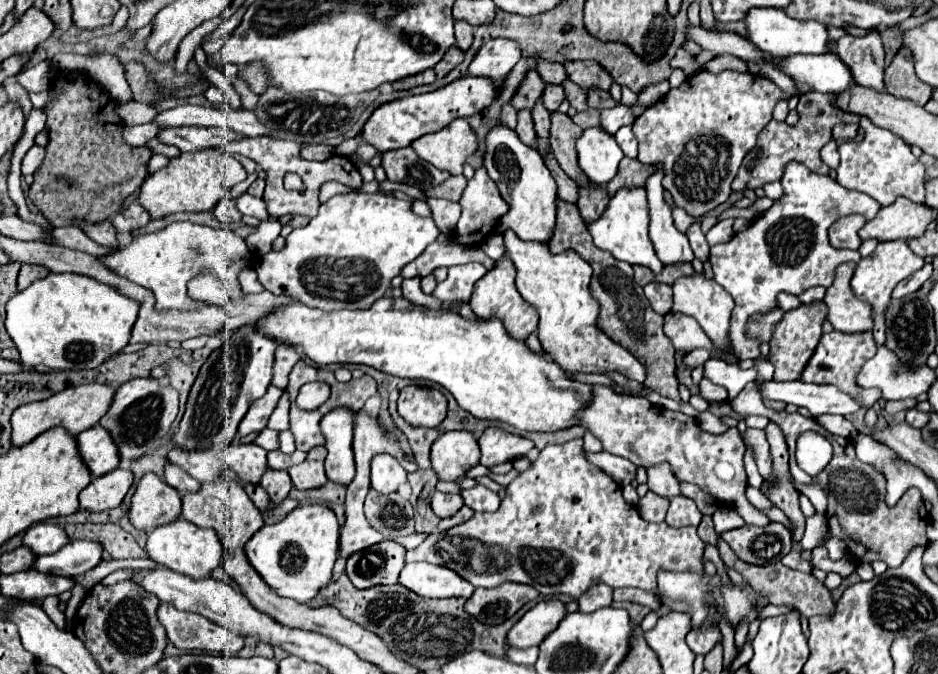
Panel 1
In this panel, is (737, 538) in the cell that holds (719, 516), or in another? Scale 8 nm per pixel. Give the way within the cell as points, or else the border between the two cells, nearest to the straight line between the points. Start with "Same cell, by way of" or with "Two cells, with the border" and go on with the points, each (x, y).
Two cells, with the border (719, 536), (722, 533), (725, 533), (726, 531), (735, 528), (740, 528), (745, 524)

